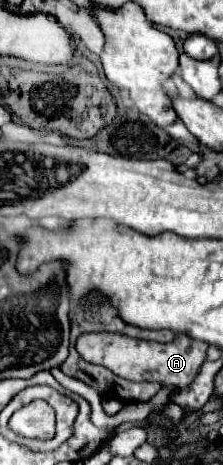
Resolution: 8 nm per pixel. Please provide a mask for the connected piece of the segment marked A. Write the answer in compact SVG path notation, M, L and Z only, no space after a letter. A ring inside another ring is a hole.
M85 333L77 339L79 355L95 365L103 365L111 369L115 375L129 379L129 381L159 381L165 387L175 385L179 389L187 387L195 375L199 373L201 363L205 361L207 343L199 343L189 339L187 335L177 335L171 343L157 343L157 341L141 341L133 337L125 337L121 333Z

